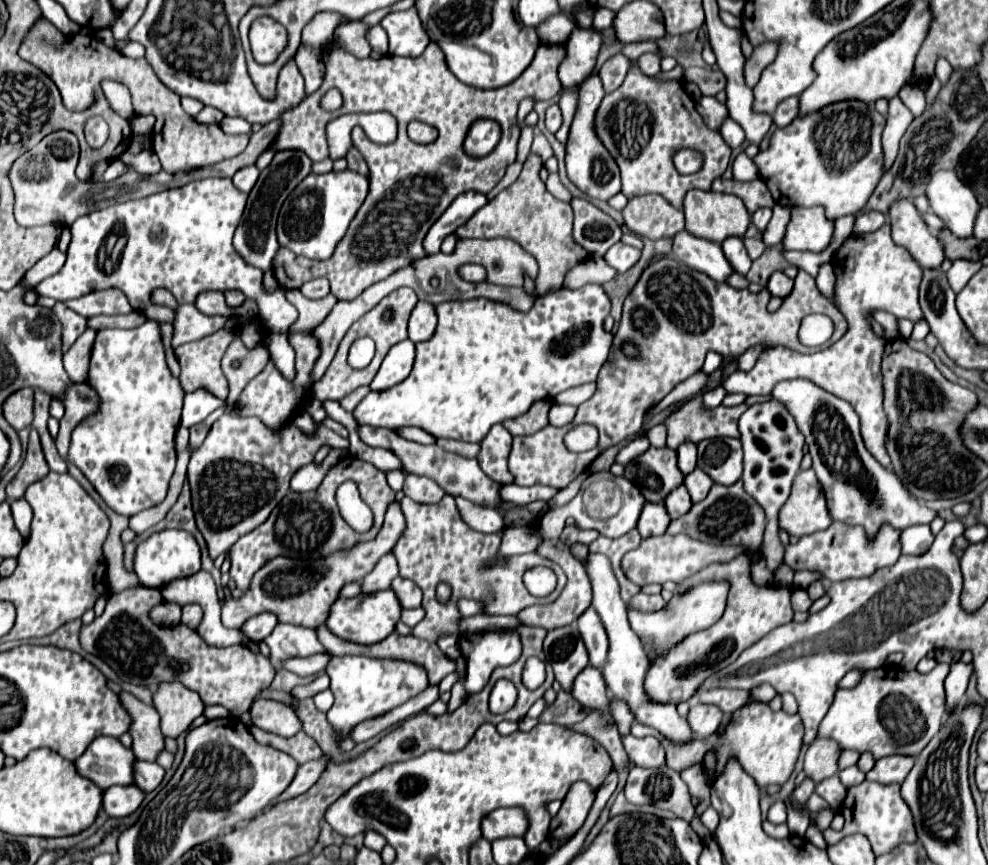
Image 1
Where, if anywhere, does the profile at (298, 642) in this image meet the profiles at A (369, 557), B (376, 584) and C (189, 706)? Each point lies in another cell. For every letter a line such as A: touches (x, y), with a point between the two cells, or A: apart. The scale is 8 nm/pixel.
A: touches (298, 625)
B: apart
C: apart

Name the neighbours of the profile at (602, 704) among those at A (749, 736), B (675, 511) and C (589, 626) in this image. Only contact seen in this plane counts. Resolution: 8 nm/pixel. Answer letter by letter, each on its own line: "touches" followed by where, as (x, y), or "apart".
A: apart
B: apart
C: touches (594, 666)

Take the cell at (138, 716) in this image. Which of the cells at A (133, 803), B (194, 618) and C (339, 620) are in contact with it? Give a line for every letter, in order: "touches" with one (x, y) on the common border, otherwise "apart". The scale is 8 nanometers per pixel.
A: apart
B: apart
C: apart

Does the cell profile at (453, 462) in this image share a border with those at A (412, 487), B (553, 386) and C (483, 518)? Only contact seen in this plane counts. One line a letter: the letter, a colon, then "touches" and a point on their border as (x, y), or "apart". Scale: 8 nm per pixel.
A: touches (429, 477)
B: touches (378, 426)
C: touches (474, 503)

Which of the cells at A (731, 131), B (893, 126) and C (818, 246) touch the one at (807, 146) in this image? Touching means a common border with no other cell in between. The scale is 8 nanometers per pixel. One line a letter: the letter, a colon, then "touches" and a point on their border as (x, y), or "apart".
A: apart
B: touches (882, 144)
C: touches (816, 205)

